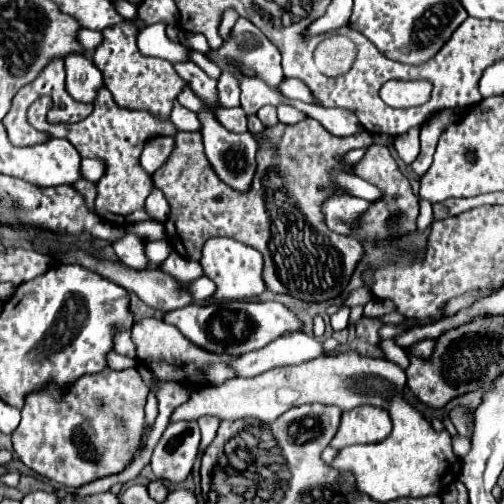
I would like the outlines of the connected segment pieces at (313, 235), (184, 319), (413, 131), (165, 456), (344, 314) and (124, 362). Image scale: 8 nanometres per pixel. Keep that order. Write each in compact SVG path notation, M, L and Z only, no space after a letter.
M305 118L305 120L303 120L301 124L297 124L297 126L279 124L279 126L275 126L275 128L267 128L265 134L267 134L275 144L269 144L269 142L263 142L261 138L257 138L257 142L259 142L259 150L257 150L257 172L255 172L255 178L253 178L251 188L249 188L247 192L239 192L239 190L235 192L231 186L223 184L223 182L219 180L219 176L215 176L211 164L207 162L207 158L205 158L205 154L203 154L203 142L201 142L201 134L199 134L199 132L177 132L177 134L175 134L175 146L173 146L171 156L169 156L167 162L153 174L155 186L165 194L167 202L171 200L171 202L169 202L171 212L169 212L169 218L167 218L167 222L165 222L165 236L167 236L167 242L169 242L169 246L171 246L177 254L181 254L183 258L197 262L197 260L201 258L201 244L203 244L207 238L213 238L213 236L227 236L227 238L233 238L233 240L237 240L237 242L243 242L243 244L247 244L247 246L253 246L255 250L259 250L259 252L263 254L263 258L265 258L265 272L263 272L263 276L265 276L265 284L267 284L267 288L269 288L271 292L275 292L275 294L289 294L289 296L299 298L299 300L305 300L305 302L325 302L325 300L333 300L333 298L337 298L337 296L341 294L341 290L349 284L349 280L351 280L351 276L353 276L357 264L359 264L359 262L363 260L363 256L365 256L365 248L363 248L363 244L361 244L357 238L341 236L341 234L329 232L329 228L325 228L325 222L321 220L321 200L325 200L325 188L337 188L335 184L331 184L327 172L329 172L331 168L349 170L349 168L345 168L345 166L341 164L341 156L343 156L347 150L353 150L353 148L369 148L369 146L373 144L373 136L371 136L369 132L365 132L365 130L359 130L357 134L351 134L351 136L333 136L333 134L331 134L321 122L317 122L315 118Z
M213 302L207 306L189 304L185 308L167 312L165 322L177 326L181 334L199 348L213 354L243 356L275 342L289 332L301 332L303 322L279 302Z
M419 126L409 128L405 134L397 136L395 142L393 142L393 146L395 146L399 158L401 158L405 164L411 164L413 156L419 154L419 130L421 130Z
M197 422L169 424L151 456L155 476L171 484L183 482L195 464L199 440L201 434Z
M341 308L339 312L335 312L335 314L331 316L331 328L333 328L335 332L345 330L345 328L347 328L347 322L349 322L349 308Z
M115 352L109 354L109 366L115 368L115 370L125 370L125 368L131 368L131 366L137 366L137 360L131 360L131 358L123 358Z

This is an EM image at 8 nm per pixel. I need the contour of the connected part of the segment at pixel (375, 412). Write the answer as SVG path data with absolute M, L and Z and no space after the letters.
M357 406L343 412L337 434L331 440L335 450L351 444L375 444L391 434L391 418L385 408Z

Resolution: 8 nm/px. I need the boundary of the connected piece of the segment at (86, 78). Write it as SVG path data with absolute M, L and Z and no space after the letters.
M71 52L65 56L65 88L71 98L79 102L93 102L97 98L97 92L103 88L103 76L95 68L93 60L79 54Z

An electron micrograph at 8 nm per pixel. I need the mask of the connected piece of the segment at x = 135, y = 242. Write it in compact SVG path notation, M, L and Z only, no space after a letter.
M127 234L113 248L115 248L115 254L119 256L119 260L125 262L127 266L139 266L139 268L147 266L147 260L143 256L143 240L139 240L137 236Z

